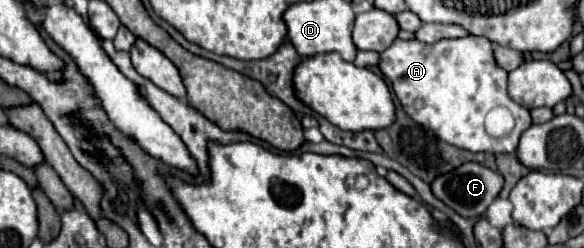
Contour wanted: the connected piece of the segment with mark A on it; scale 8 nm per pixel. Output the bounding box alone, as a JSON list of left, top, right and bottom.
[379,35,531,153]

